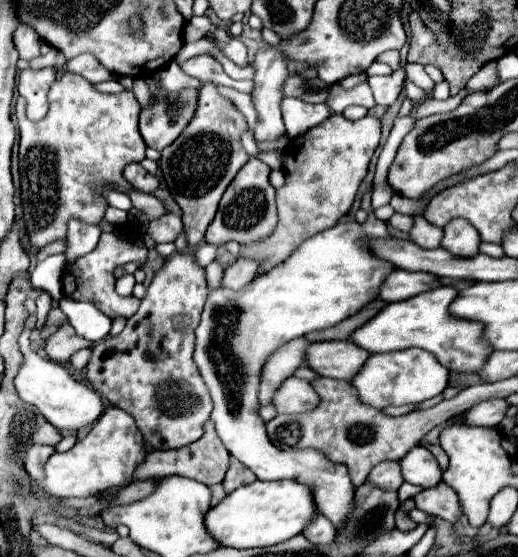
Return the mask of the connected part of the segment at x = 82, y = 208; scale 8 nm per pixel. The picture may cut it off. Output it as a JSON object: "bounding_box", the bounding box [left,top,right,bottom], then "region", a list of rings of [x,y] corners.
{"bounding_box":[18,72,146,250],"region":[[[66,72],[52,84],[50,110],[40,122],[26,118],[26,100],[18,96],[22,210],[26,234],[34,250],[64,240],[70,218],[98,224],[104,218],[104,208],[108,208],[104,192],[132,190],[122,170],[130,162],[144,160],[146,144],[138,130],[138,114],[140,104],[132,92],[104,94],[72,72]]]}

